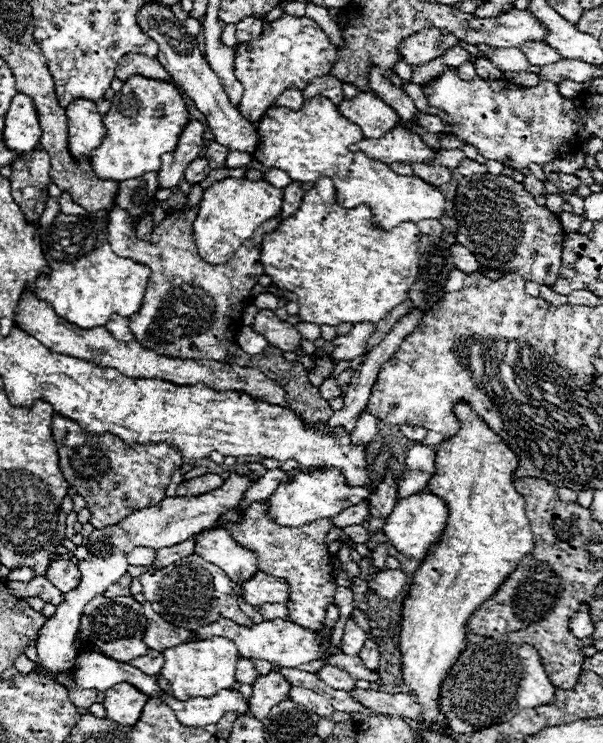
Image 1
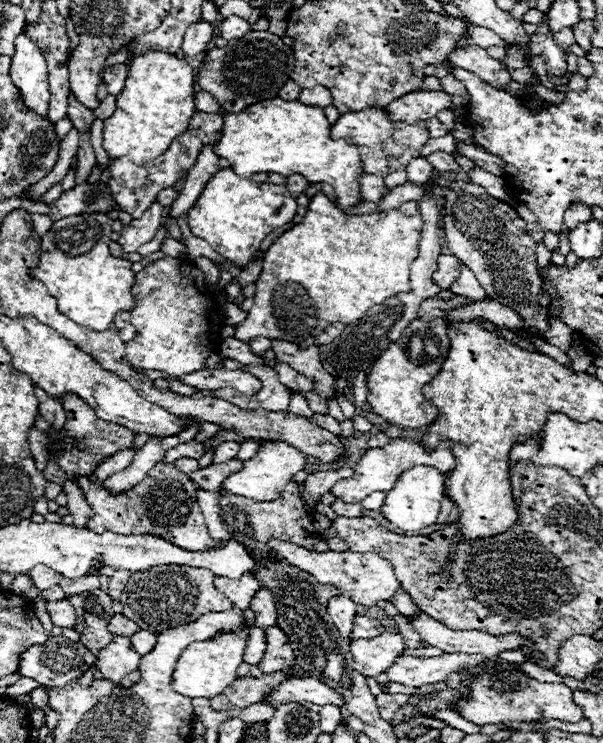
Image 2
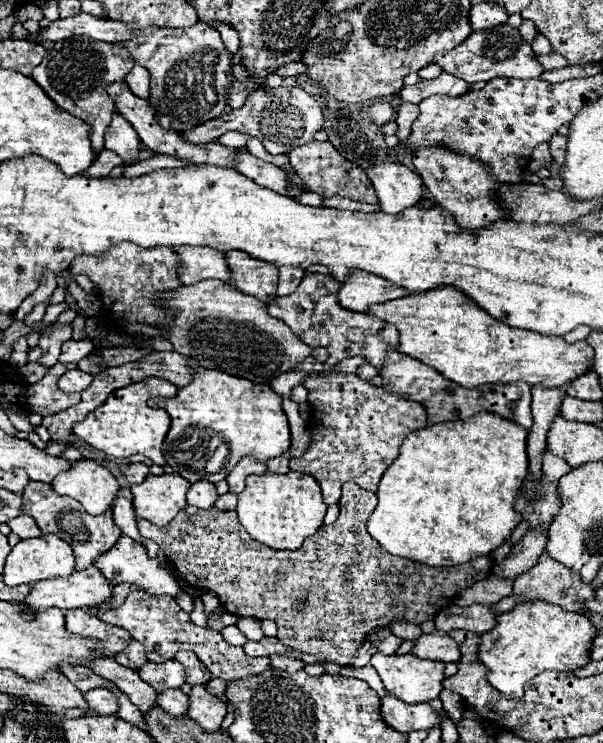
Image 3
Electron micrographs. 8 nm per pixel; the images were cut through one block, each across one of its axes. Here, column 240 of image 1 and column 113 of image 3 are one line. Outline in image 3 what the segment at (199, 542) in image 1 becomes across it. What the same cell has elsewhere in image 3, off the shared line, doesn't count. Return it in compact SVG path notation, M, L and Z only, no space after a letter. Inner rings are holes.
M120 536L116 546L110 548L108 552L104 552L94 562L94 566L100 568L100 572L112 584L128 582L128 584L134 584L134 586L142 586L142 592L148 592L152 596L176 596L178 594L178 584L174 582L172 574L158 564L158 558L150 558L142 544L134 544L134 540L130 540L128 536Z

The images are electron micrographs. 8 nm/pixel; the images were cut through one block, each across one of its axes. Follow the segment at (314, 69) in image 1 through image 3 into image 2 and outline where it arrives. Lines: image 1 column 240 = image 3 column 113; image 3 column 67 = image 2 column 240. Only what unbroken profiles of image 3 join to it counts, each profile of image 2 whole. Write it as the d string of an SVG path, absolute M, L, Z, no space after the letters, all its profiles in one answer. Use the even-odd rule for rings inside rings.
M250 30L246 36L230 40L224 48L212 48L206 54L198 70L198 84L218 100L224 112L236 114L258 100L276 98L280 86L290 78L292 68L294 52L282 42L280 36Z

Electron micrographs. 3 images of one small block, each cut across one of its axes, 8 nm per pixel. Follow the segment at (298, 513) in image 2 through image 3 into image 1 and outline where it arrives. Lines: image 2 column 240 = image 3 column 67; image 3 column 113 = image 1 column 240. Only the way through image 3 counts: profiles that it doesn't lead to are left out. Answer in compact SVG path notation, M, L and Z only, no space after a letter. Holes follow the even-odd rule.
M264 498L250 504L240 522L228 522L222 524L222 528L228 530L242 548L248 548L256 554L258 570L288 582L290 600L284 602L284 606L288 608L288 620L300 624L302 628L310 628L312 632L320 632L324 628L326 608L334 604L336 592L336 584L330 578L332 556L328 552L328 546L324 544L328 532L332 530L332 520L326 518L298 528L284 528L280 524L274 524L268 514L268 498Z

